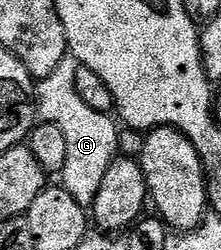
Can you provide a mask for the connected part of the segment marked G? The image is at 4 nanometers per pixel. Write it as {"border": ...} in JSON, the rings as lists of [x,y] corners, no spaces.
{"border":[[[65,68],[54,70],[47,78],[41,79],[37,86],[39,119],[42,122],[51,122],[64,138],[61,189],[69,194],[73,201],[89,204],[94,200],[108,164],[116,157],[114,149],[118,146],[119,127],[109,113],[88,108],[88,104],[84,104],[84,100],[76,96],[70,73]]]}

